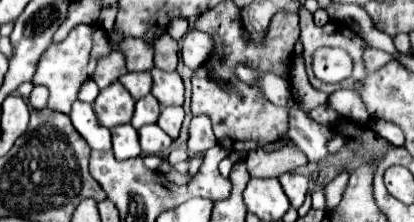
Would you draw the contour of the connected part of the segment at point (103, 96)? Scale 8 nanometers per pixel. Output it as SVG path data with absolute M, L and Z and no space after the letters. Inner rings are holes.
M112 82L108 88L100 90L94 102L94 112L102 126L114 128L130 122L134 114L134 104L136 100L126 92L126 88L120 82Z

